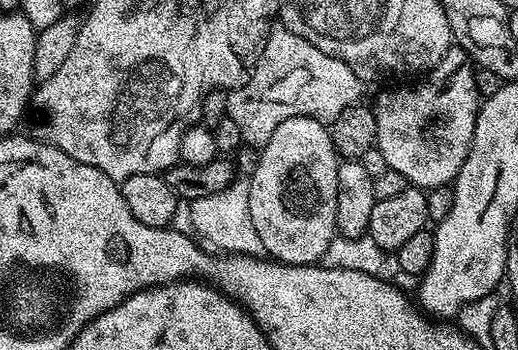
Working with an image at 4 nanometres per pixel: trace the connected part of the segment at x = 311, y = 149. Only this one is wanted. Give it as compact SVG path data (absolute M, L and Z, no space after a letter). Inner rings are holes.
M308 116L289 118L273 130L273 138L269 138L269 142L265 142L265 146L258 149L257 156L259 156L259 161L256 162L251 176L249 175L249 215L253 217L253 227L257 229L257 238L261 238L264 253L281 264L319 264L325 250L329 250L329 246L335 241L337 235L335 230L337 226L337 170L341 157L335 151L328 125L322 120L314 120Z

